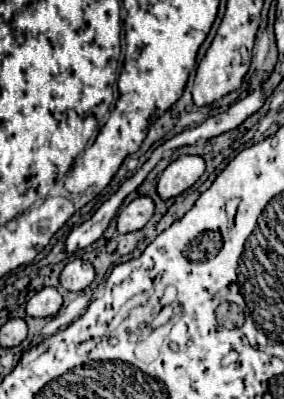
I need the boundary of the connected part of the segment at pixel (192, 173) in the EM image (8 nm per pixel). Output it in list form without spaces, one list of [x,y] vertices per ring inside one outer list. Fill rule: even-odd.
[[[186,155],[172,161],[158,179],[158,195],[166,201],[178,197],[188,187],[192,187],[204,173],[204,159],[198,155]]]

